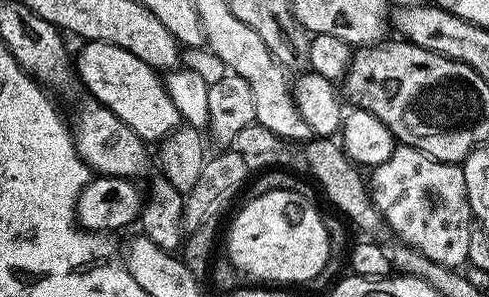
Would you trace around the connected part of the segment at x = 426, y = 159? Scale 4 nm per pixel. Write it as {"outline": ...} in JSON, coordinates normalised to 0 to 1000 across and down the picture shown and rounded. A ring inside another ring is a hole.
{"outline":[[[816,485],[802,522],[785,535],[785,549],[755,572],[753,633],[757,680],[777,710],[787,768],[798,768],[820,822],[843,828],[859,845],[859,859],[875,859],[875,872],[918,906],[937,906],[955,889],[957,778],[965,754],[965,721],[943,552],[894,542],[857,502]]]}

